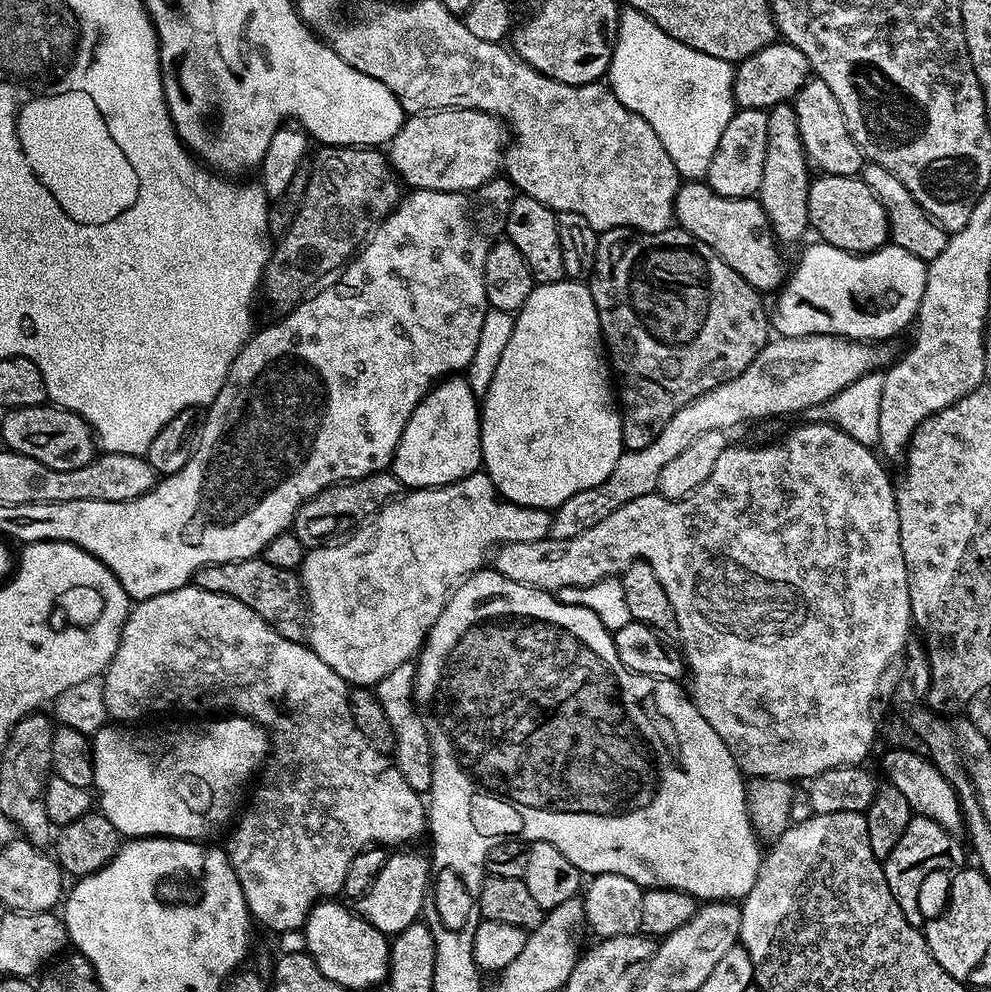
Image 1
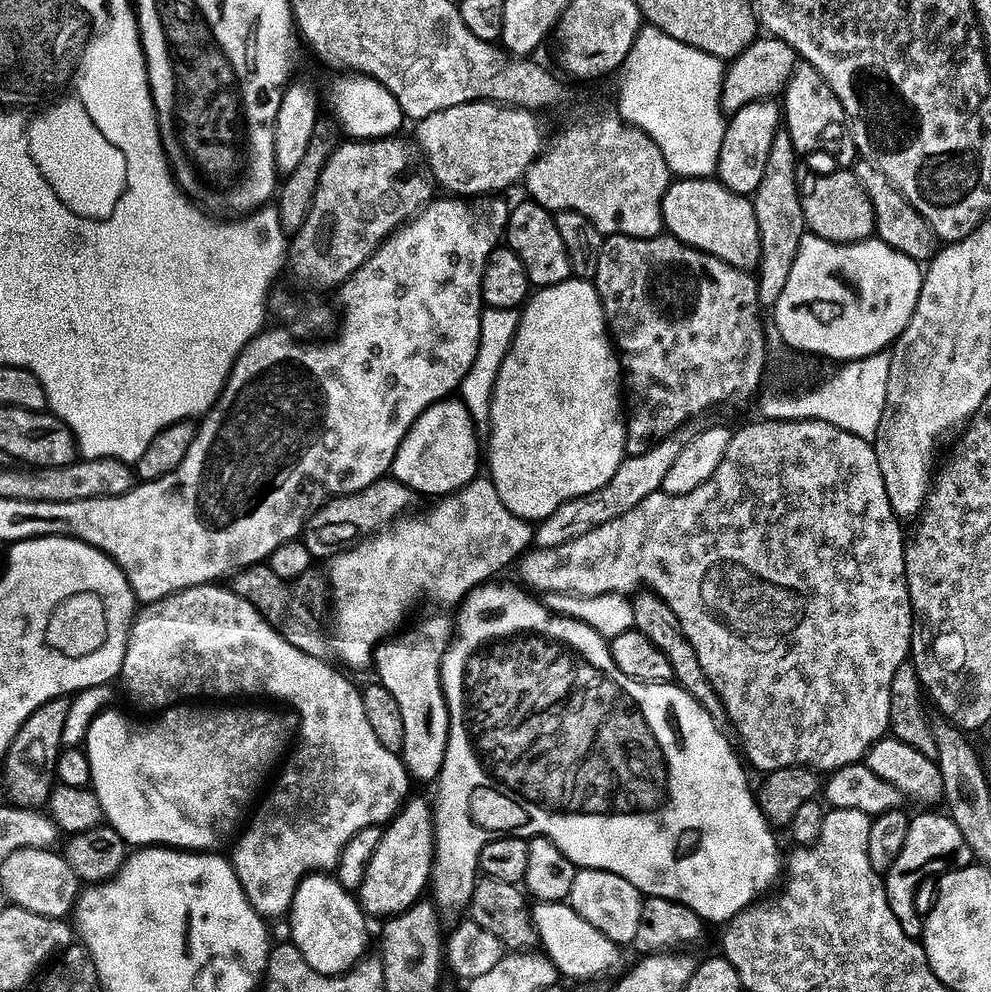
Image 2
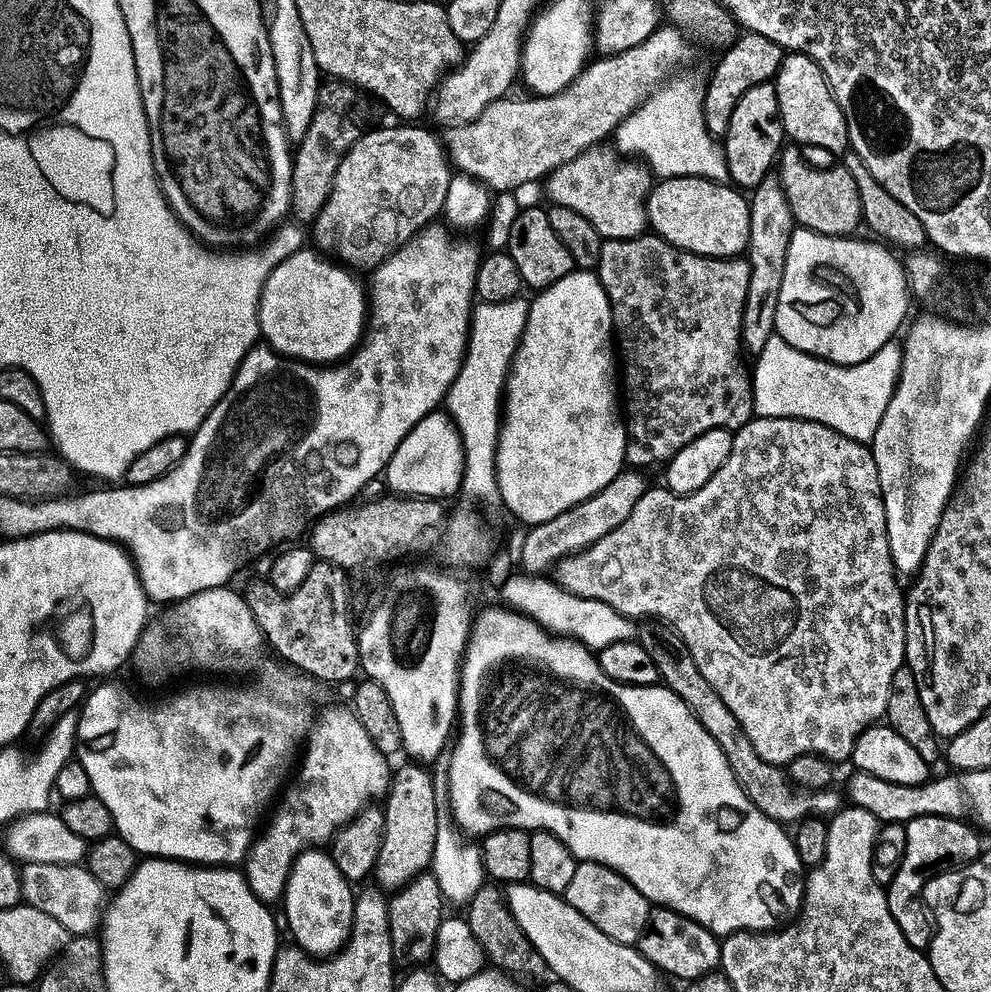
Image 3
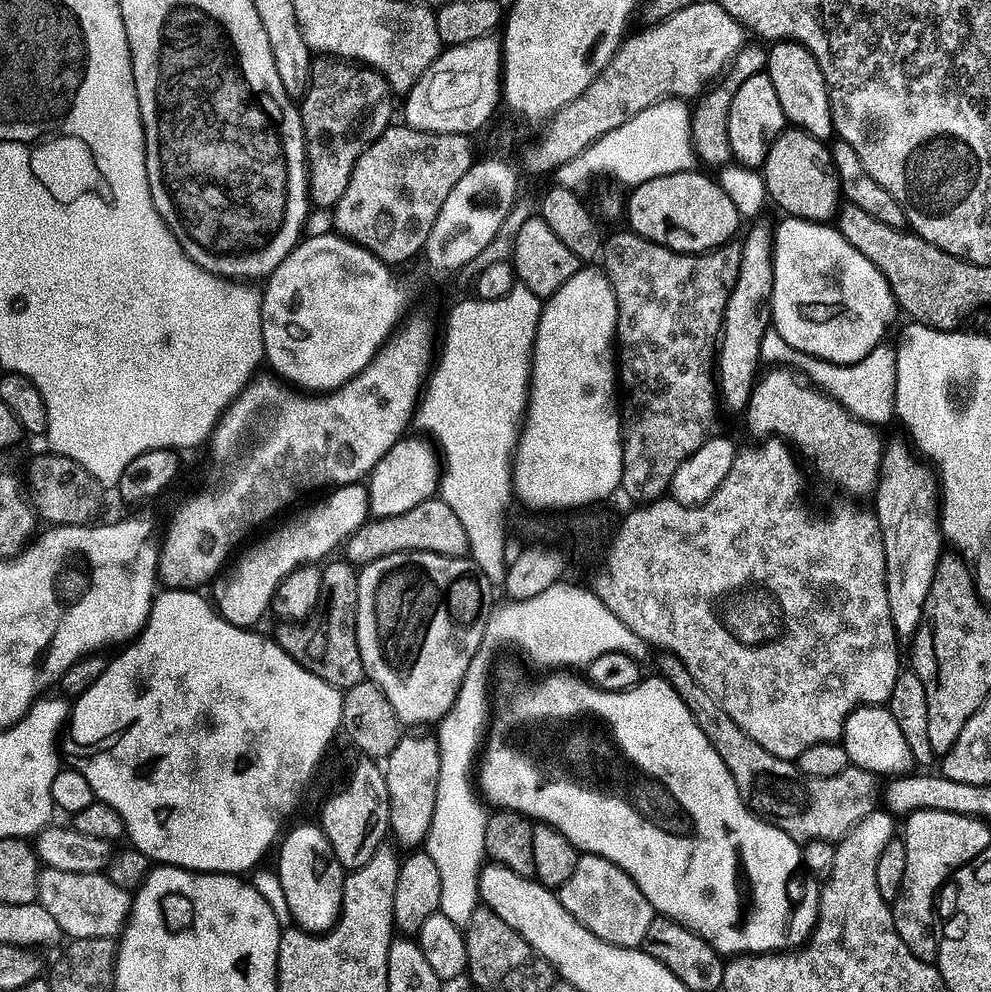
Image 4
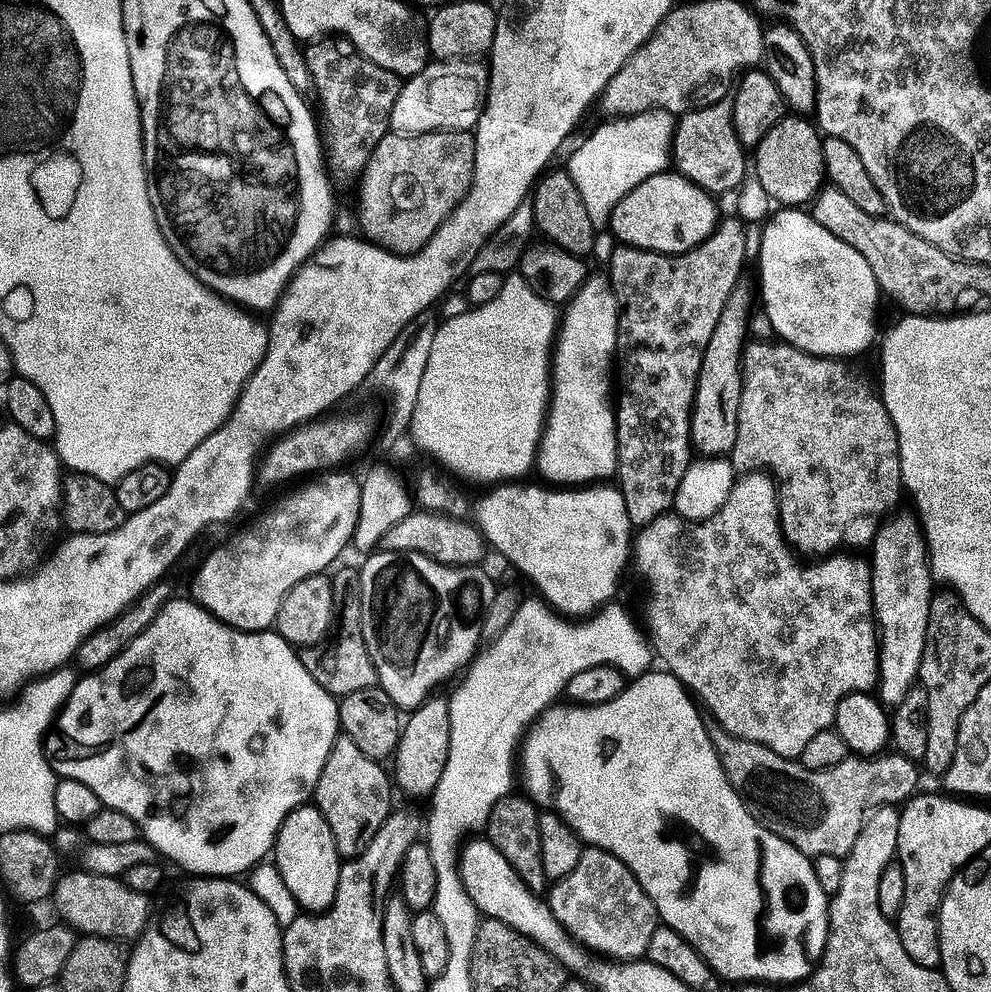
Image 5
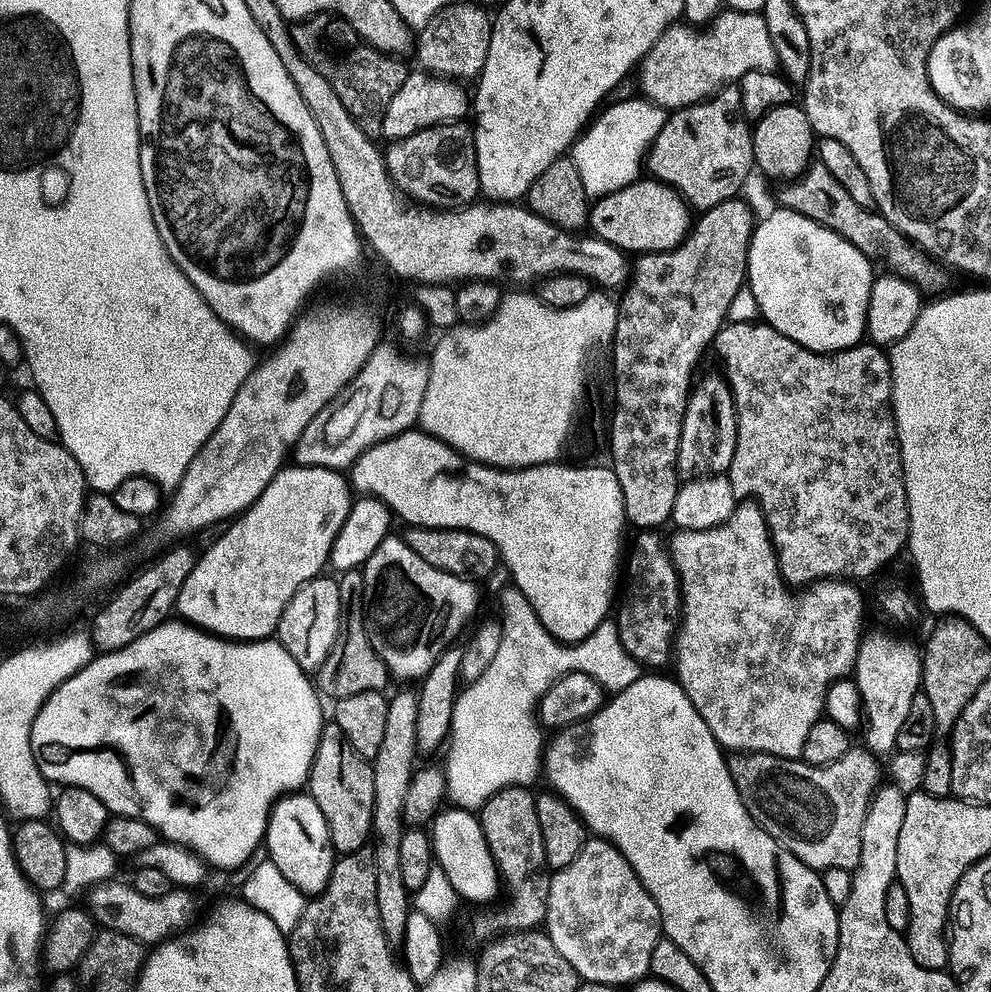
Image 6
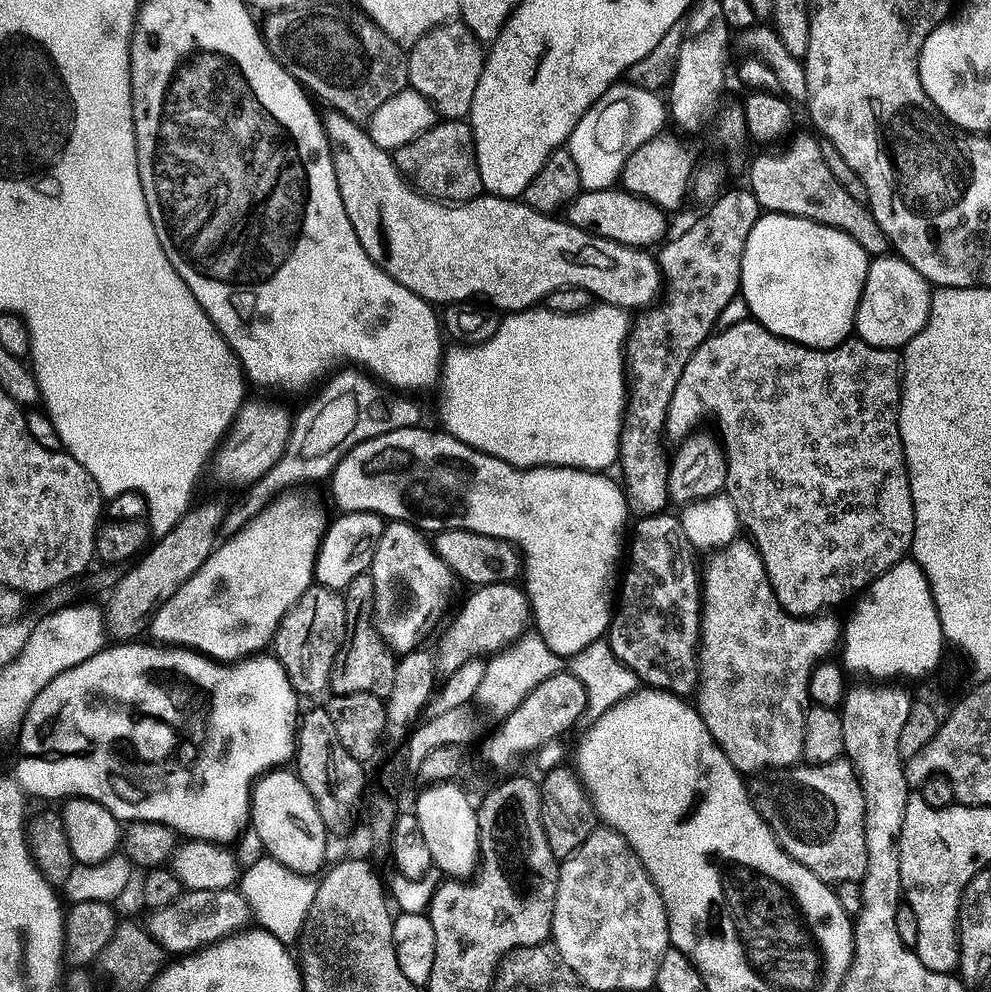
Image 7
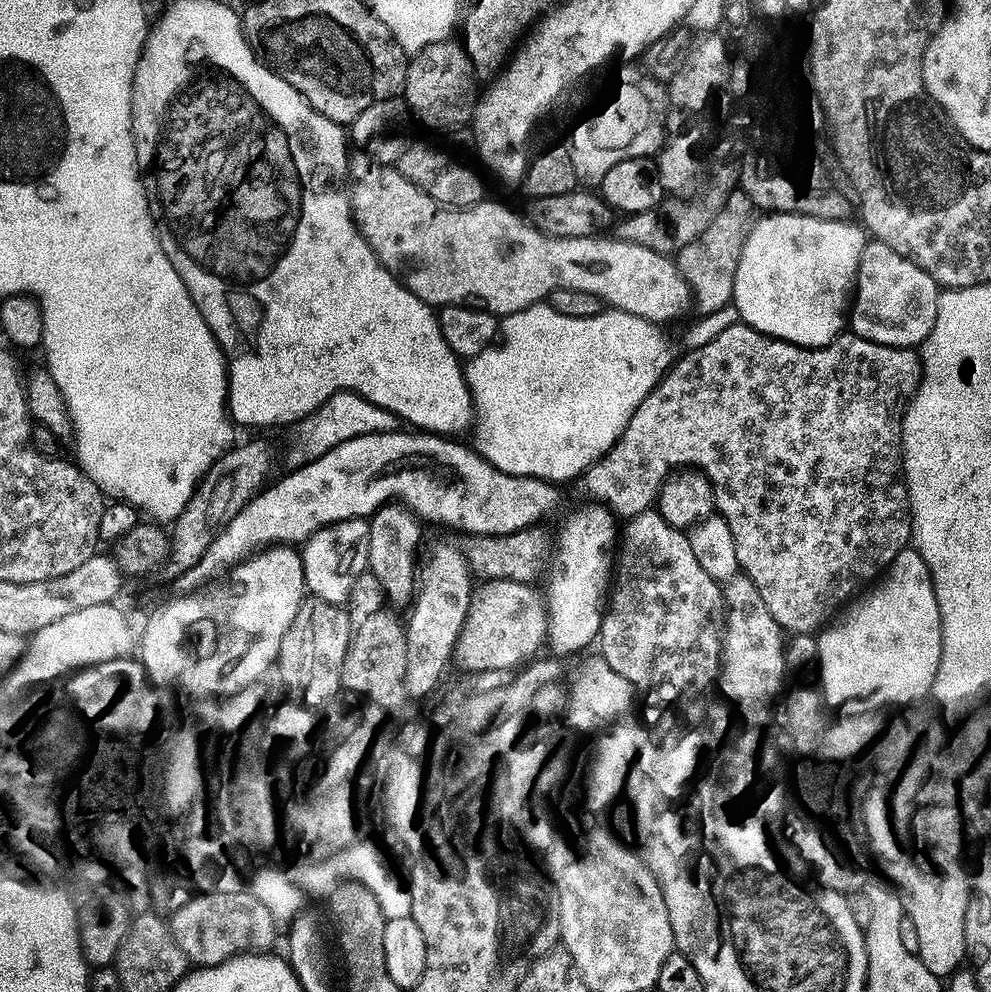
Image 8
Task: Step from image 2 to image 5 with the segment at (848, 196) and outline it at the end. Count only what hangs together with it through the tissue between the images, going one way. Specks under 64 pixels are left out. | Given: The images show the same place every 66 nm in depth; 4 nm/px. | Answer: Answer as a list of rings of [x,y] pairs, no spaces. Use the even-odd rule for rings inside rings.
[[[800,114],[785,115],[754,150],[755,183],[766,190],[773,202],[785,209],[800,210],[811,205],[826,184],[823,145],[822,133],[811,119]]]

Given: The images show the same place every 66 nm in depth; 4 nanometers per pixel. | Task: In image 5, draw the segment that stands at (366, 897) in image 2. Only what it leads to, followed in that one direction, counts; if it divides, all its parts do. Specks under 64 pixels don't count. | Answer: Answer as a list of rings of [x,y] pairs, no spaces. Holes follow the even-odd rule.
[[[433,695],[421,708],[415,709],[409,715],[412,717],[409,720],[407,717],[403,725],[400,745],[396,748],[394,757],[394,782],[397,789],[401,789],[410,798],[429,799],[445,773],[446,762],[450,757],[448,707],[449,701],[444,696]]]

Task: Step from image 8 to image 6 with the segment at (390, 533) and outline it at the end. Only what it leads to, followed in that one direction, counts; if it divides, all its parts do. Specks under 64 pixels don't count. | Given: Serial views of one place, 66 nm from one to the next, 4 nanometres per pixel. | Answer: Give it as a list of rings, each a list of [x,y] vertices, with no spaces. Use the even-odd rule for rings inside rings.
[[[393,534],[382,542],[362,571],[364,573],[364,602],[368,618],[368,633],[374,650],[382,658],[389,673],[400,680],[423,681],[434,666],[453,647],[452,644],[468,628],[468,623],[480,612],[480,588],[475,579],[455,576],[435,569],[408,548],[404,538]]]

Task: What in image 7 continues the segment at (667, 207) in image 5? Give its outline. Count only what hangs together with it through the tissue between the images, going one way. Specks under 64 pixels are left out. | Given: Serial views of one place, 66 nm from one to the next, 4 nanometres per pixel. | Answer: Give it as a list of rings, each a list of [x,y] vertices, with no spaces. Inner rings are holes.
[[[607,188],[601,192],[581,191],[579,198],[568,205],[566,219],[578,230],[589,232],[591,236],[641,250],[655,249],[670,231],[670,220],[663,208],[616,188]]]

